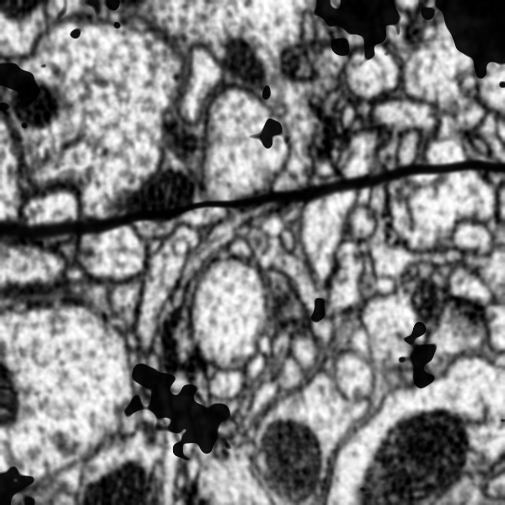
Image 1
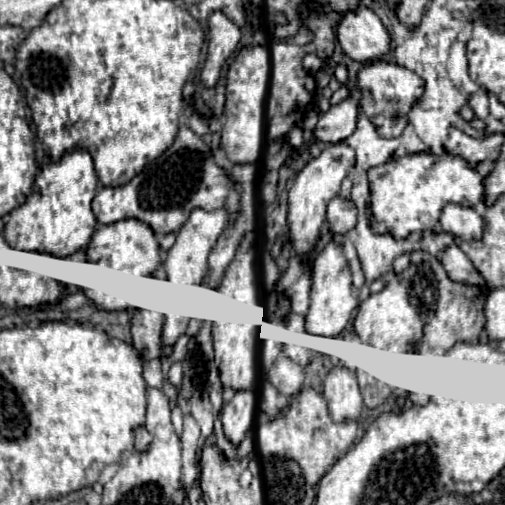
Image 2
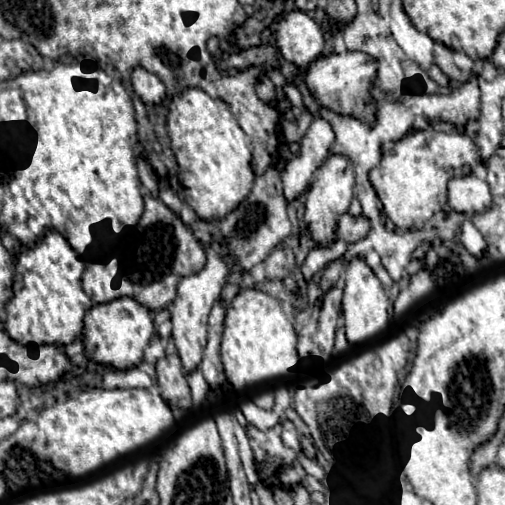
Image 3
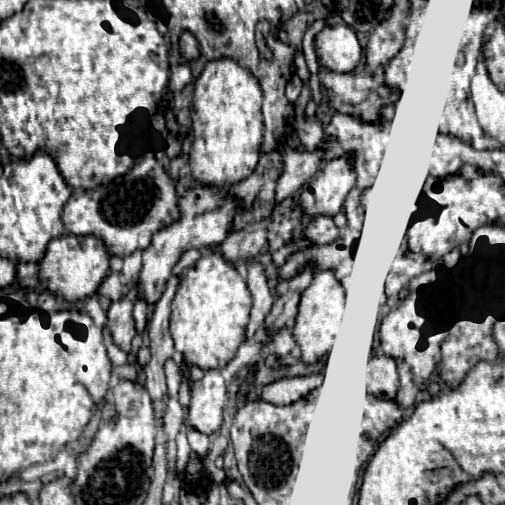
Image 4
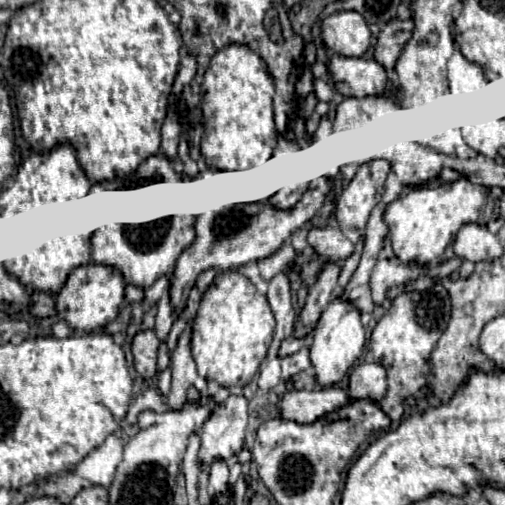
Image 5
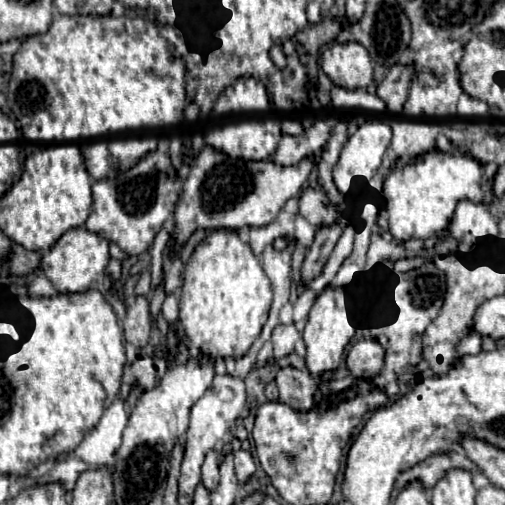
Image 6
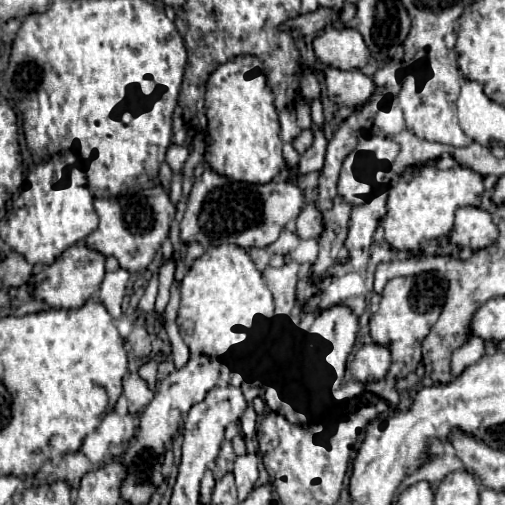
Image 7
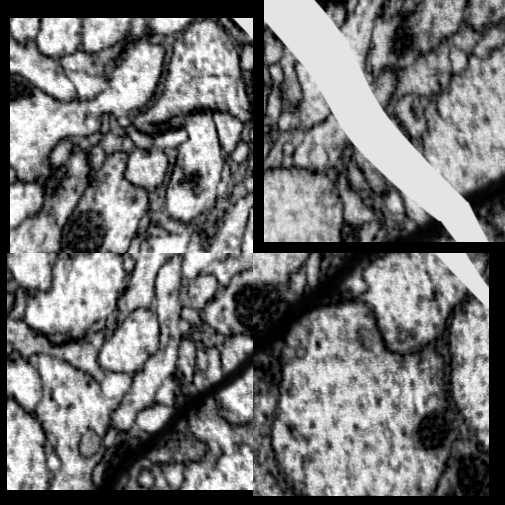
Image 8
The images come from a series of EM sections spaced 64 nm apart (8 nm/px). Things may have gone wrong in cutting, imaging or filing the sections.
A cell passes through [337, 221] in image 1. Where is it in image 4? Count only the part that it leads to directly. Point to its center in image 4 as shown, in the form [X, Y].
[325, 198]

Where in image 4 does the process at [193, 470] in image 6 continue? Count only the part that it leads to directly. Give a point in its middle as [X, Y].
[209, 400]

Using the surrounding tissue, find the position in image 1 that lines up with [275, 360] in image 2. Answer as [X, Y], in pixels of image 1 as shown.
[293, 336]

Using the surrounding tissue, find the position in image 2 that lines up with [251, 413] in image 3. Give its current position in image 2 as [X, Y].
[218, 452]

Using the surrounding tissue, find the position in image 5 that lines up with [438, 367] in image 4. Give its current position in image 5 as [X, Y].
[428, 379]

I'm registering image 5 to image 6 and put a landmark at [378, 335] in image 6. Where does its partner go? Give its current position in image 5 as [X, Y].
[383, 356]

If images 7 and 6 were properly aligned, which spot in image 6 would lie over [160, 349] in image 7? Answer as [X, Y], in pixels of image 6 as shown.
[159, 340]

